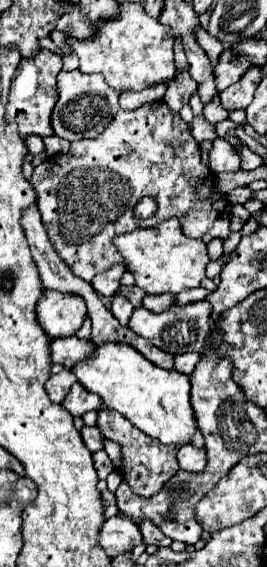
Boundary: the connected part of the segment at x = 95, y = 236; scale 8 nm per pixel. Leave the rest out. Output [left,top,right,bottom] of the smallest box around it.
[31,102,227,282]

